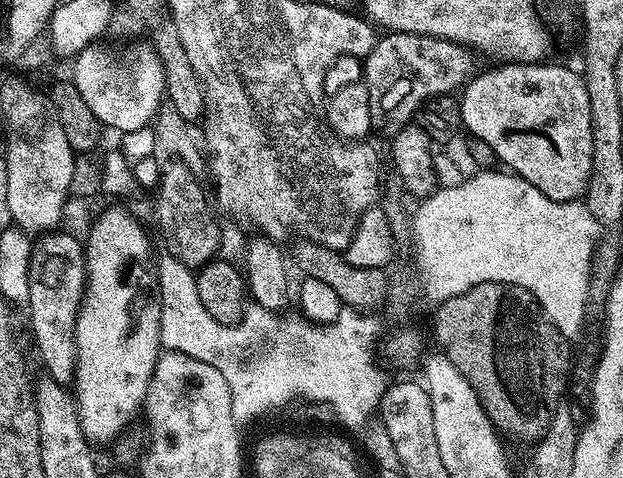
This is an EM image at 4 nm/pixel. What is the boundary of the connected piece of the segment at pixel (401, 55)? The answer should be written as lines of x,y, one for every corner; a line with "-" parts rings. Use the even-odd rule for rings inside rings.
387,31
383,36
386,36
383,40
382,37
375,39
374,49
364,57
364,83
371,100
373,131
385,138
392,138
419,115
427,100
434,96
457,93
471,79
471,53
463,45
453,44
451,40
437,40
435,36
421,36
415,32

